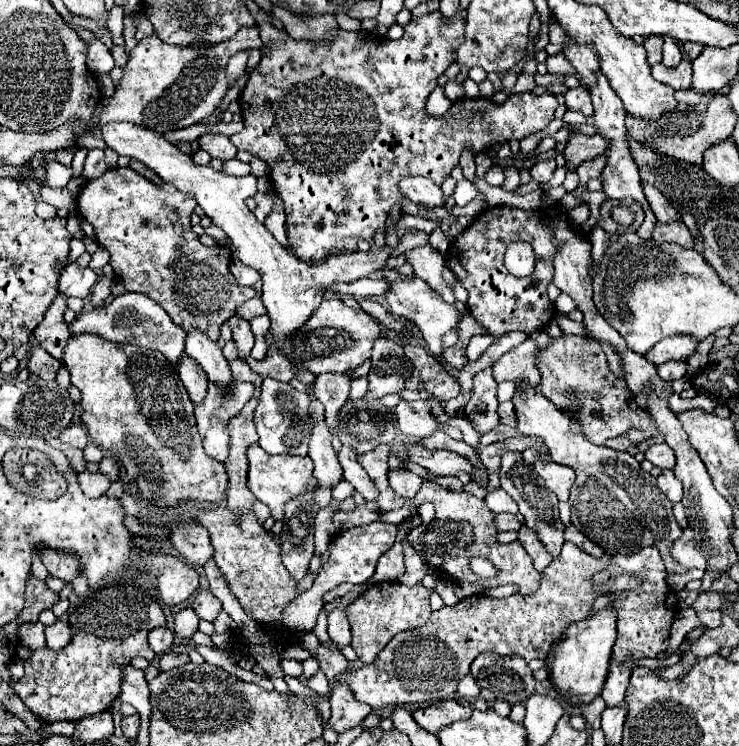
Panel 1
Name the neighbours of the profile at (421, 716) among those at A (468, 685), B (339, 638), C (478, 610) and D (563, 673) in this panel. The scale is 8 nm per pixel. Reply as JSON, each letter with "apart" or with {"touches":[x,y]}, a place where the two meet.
{"A":{"touches":[464,698]},"B":"apart","C":{"touches":[435,702]},"D":"apart"}

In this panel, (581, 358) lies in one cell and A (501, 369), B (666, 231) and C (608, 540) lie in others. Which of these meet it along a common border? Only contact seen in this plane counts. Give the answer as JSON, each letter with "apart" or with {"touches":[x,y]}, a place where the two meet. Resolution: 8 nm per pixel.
{"A":{"touches":[537,368]},"B":"apart","C":{"touches":[605,446]}}

